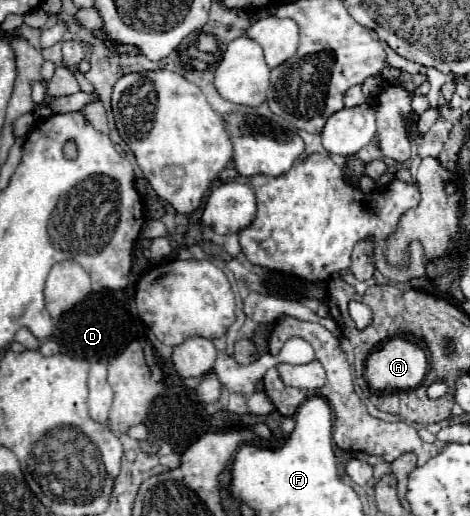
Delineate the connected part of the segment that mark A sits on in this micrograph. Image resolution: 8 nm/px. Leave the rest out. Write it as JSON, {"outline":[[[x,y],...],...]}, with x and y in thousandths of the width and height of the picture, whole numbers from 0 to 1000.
{"outline":[[[849,649],[849,653],[832,653],[832,657],[815,661],[811,672],[789,680],[789,688],[781,692],[777,734],[781,734],[785,750],[794,758],[806,758],[806,762],[815,762],[815,758],[866,758],[866,754],[887,750],[900,738],[909,711],[913,711],[913,703],[909,703],[904,676],[887,661]]]}

